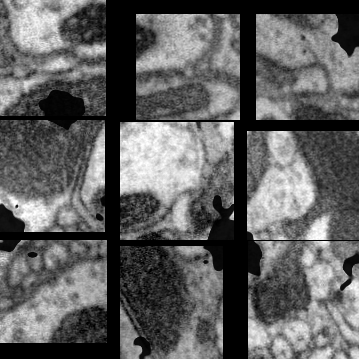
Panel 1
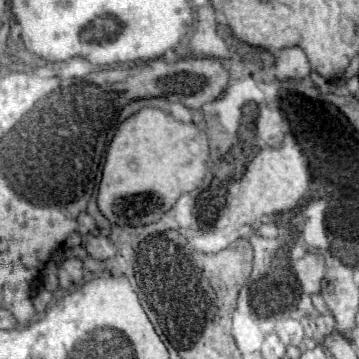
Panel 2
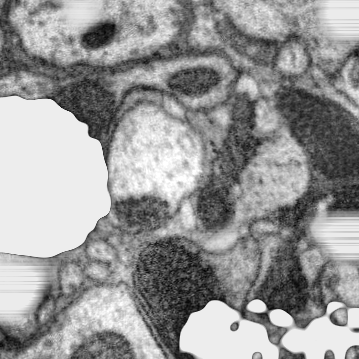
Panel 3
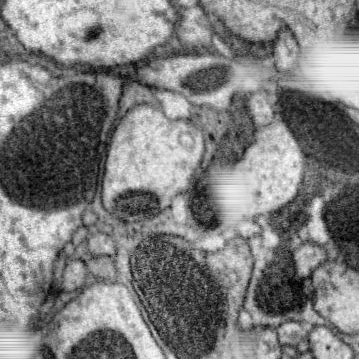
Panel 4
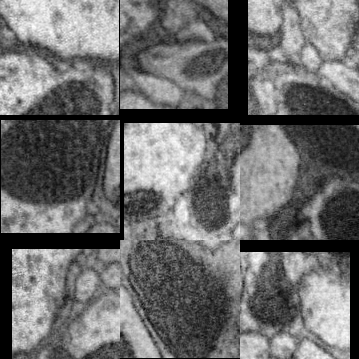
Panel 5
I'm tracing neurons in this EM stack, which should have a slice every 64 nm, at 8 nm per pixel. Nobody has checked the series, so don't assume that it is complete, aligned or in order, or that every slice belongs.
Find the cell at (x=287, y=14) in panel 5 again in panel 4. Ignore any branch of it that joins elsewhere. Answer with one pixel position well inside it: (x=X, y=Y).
(x=287, y=53)

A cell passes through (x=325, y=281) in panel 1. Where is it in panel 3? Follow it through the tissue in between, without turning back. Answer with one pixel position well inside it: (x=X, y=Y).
(x=311, y=263)

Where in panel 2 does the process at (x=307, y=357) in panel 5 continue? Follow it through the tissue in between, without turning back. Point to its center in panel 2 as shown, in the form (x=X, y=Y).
(x=339, y=346)

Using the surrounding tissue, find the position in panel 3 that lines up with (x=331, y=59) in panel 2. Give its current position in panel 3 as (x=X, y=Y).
(x=335, y=57)

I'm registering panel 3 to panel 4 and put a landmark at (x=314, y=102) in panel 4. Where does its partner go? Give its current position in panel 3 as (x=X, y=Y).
(x=318, y=102)

